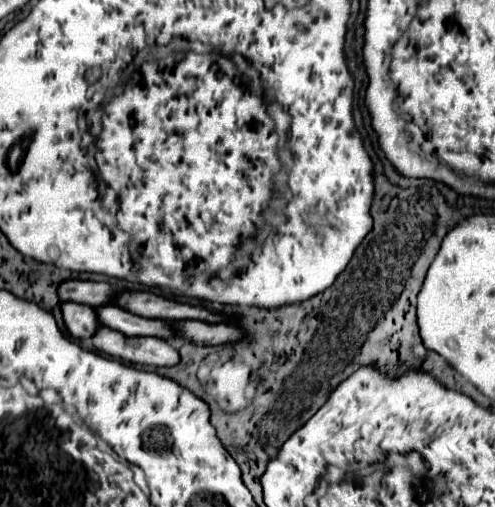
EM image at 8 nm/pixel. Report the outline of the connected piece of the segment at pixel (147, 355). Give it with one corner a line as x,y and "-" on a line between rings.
97,327
91,341
95,349
123,363
171,367
179,361
177,349
161,337
127,337
109,327

